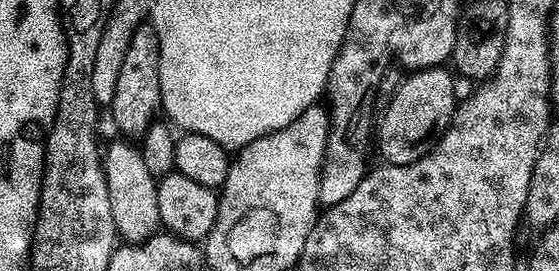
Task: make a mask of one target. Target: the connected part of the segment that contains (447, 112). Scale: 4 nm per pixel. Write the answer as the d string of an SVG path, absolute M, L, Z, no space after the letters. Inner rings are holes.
M427 66L424 72L408 75L401 90L382 109L377 120L377 144L379 152L388 164L408 164L419 160L443 137L443 131L451 124L457 107L455 100L455 80L446 67ZM455 79L455 80L454 80ZM380 119L380 120L379 120Z

